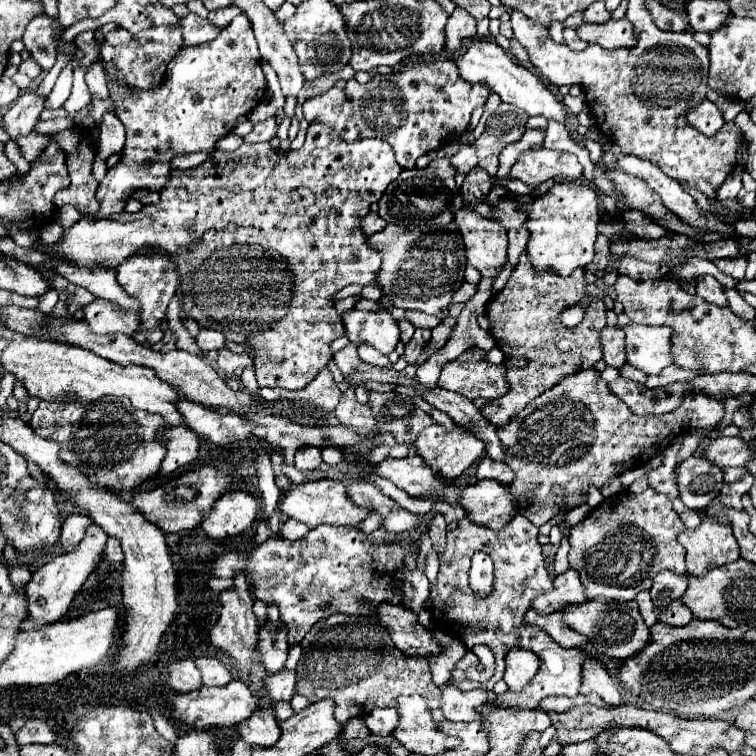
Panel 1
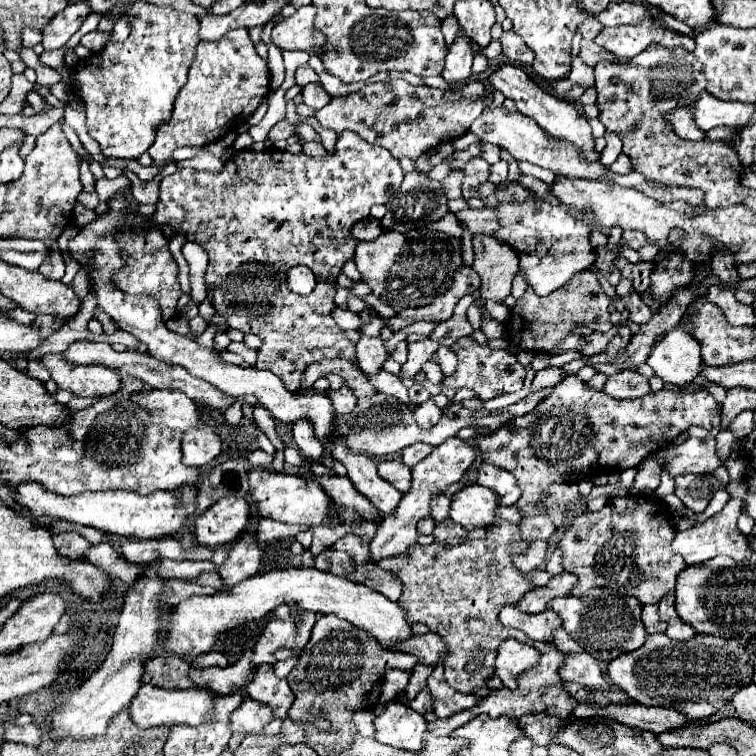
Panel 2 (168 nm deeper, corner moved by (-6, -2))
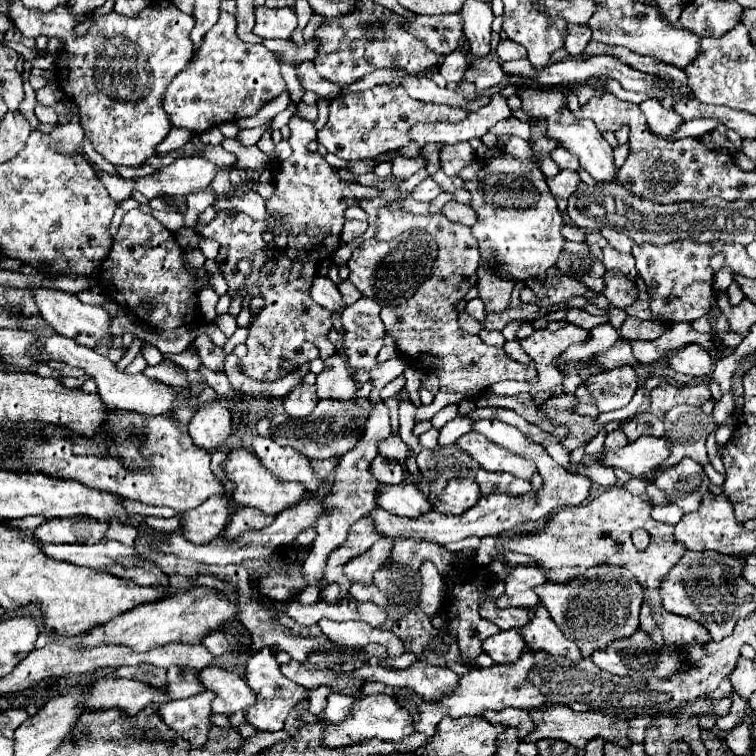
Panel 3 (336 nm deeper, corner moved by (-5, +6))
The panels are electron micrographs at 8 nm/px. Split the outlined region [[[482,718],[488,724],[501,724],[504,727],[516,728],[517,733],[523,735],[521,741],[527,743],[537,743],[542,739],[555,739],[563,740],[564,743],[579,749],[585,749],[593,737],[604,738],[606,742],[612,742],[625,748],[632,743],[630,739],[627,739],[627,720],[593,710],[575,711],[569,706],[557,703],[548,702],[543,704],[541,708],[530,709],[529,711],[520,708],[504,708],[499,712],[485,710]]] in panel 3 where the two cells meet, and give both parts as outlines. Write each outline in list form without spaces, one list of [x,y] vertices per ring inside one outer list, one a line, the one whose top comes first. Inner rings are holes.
[[[548,702],[541,708],[530,709],[529,716],[533,725],[532,732],[521,736],[522,742],[537,743],[542,739],[555,739],[563,740],[564,743],[579,749],[585,749],[593,737],[604,738],[606,742],[612,742],[625,748],[632,743],[630,739],[627,739],[627,720],[621,720],[616,716],[609,716],[598,711],[575,711],[569,706]]]
[[[504,708],[499,712],[485,710],[482,715],[483,720],[488,724],[499,725],[504,727],[513,727],[517,729],[519,735],[527,735],[532,732],[532,721],[529,711],[520,708]]]

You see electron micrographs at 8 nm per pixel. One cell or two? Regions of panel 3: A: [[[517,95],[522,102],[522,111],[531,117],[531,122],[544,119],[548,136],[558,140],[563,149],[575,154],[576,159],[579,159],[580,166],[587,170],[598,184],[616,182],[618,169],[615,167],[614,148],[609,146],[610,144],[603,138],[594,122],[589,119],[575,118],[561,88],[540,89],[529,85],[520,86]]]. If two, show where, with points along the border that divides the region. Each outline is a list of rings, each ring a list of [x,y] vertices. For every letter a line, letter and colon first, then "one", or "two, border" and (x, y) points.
A: one

